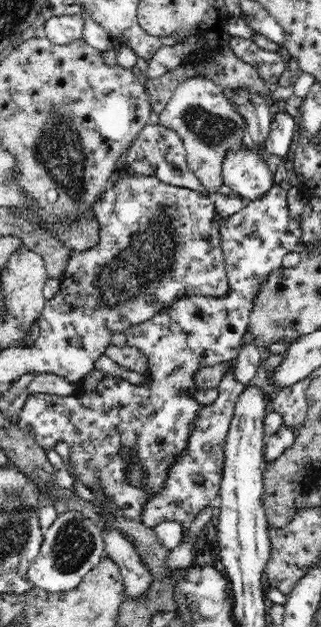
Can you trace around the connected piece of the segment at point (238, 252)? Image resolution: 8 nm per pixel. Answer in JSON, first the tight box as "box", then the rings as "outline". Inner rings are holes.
{"box":[18,183,301,519],"outline":[[[287,183],[275,184],[266,196],[251,200],[240,212],[221,220],[220,246],[226,262],[229,284],[229,291],[224,296],[194,294],[179,297],[164,312],[140,324],[132,324],[126,329],[124,334],[127,345],[150,356],[150,364],[154,370],[154,382],[150,386],[134,386],[124,378],[112,376],[99,380],[98,388],[94,388],[94,392],[83,392],[78,385],[74,394],[69,396],[32,394],[20,410],[18,426],[32,435],[43,449],[54,448],[56,442],[61,440],[67,442],[77,478],[88,488],[98,487],[98,491],[102,491],[106,498],[112,499],[119,514],[127,519],[141,518],[145,502],[163,489],[169,466],[186,450],[191,424],[200,410],[200,404],[194,398],[182,394],[180,390],[194,388],[192,374],[199,368],[234,362],[243,345],[250,310],[254,306],[254,298],[259,288],[262,288],[262,282],[272,270],[282,267],[288,254],[297,251],[297,244],[301,240],[301,219],[294,218],[288,206]],[[130,459],[134,459],[144,471],[142,486],[132,486],[125,480],[125,468]]]}

